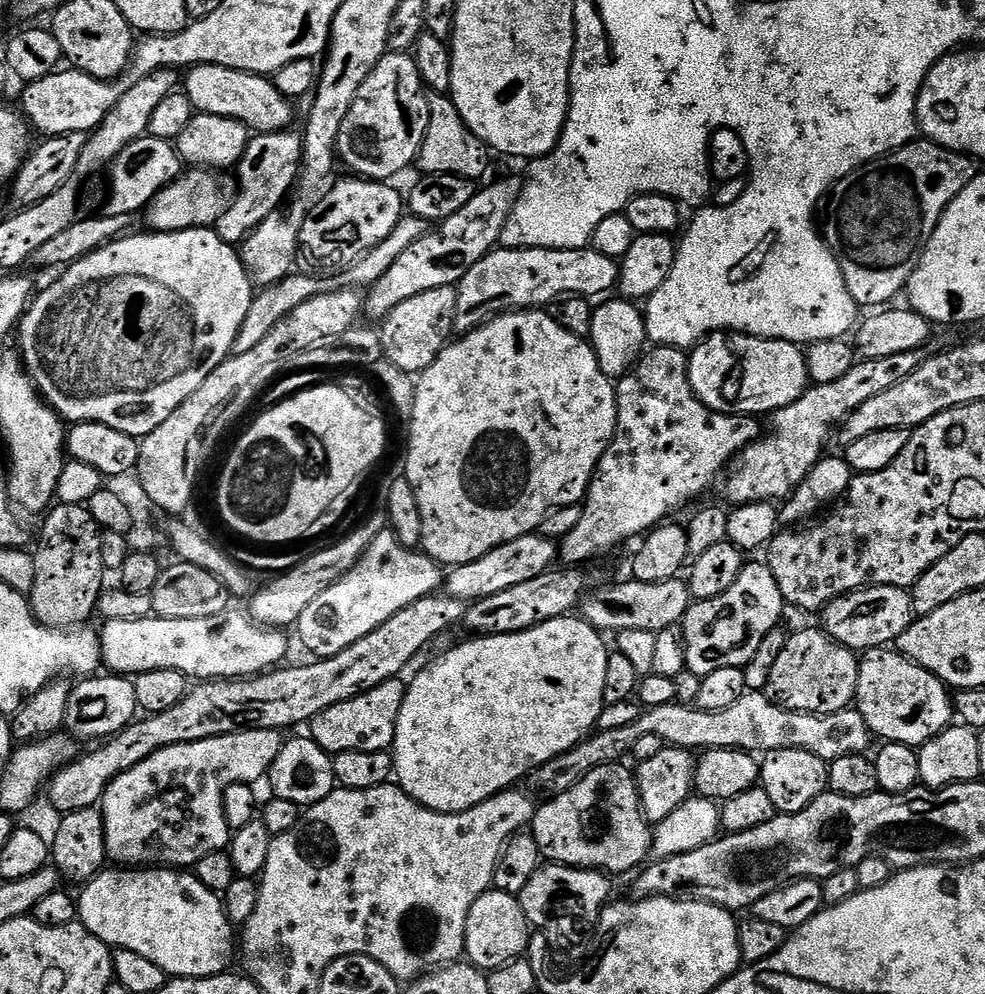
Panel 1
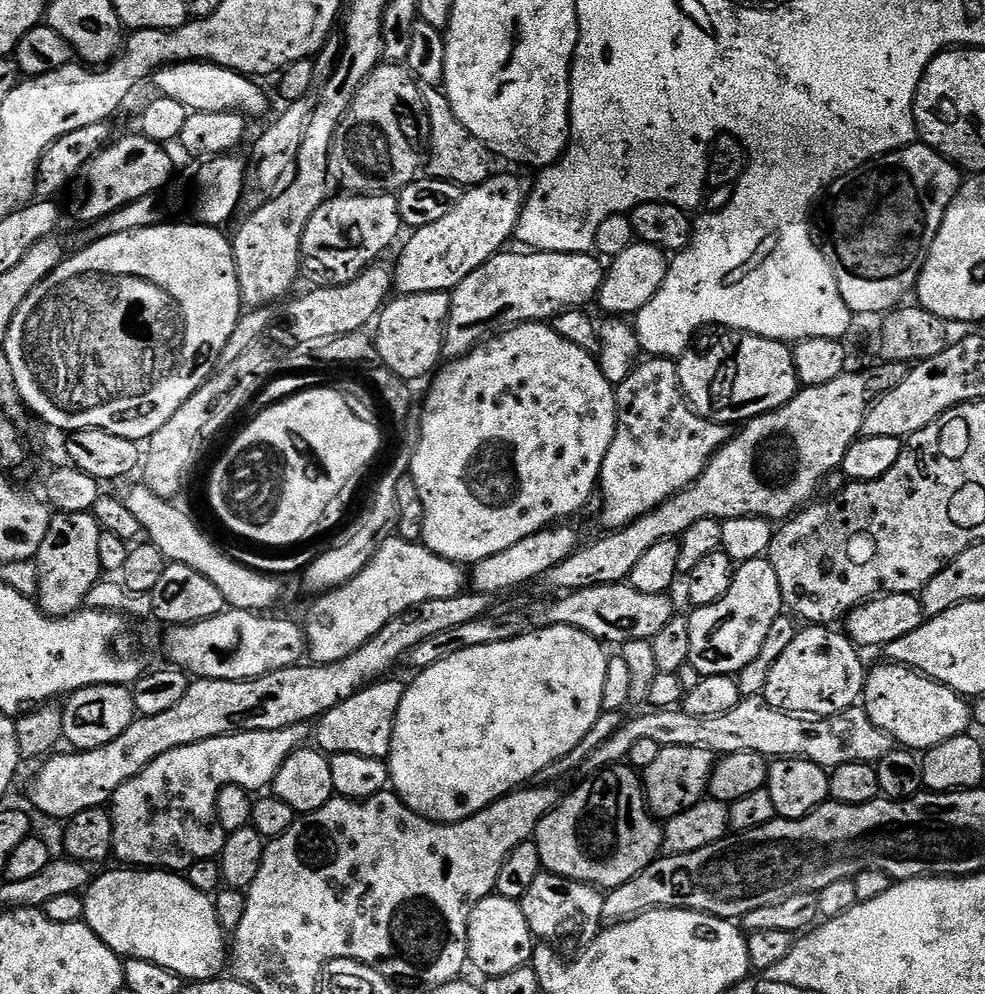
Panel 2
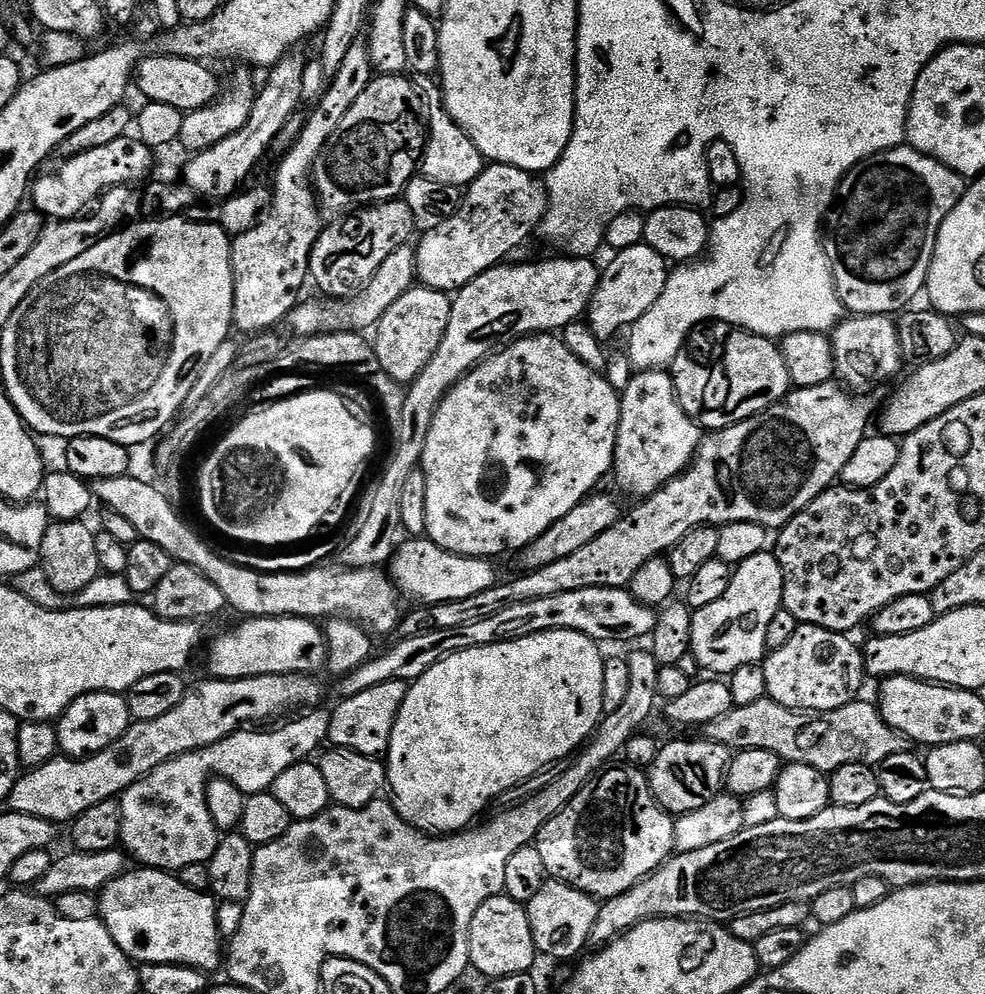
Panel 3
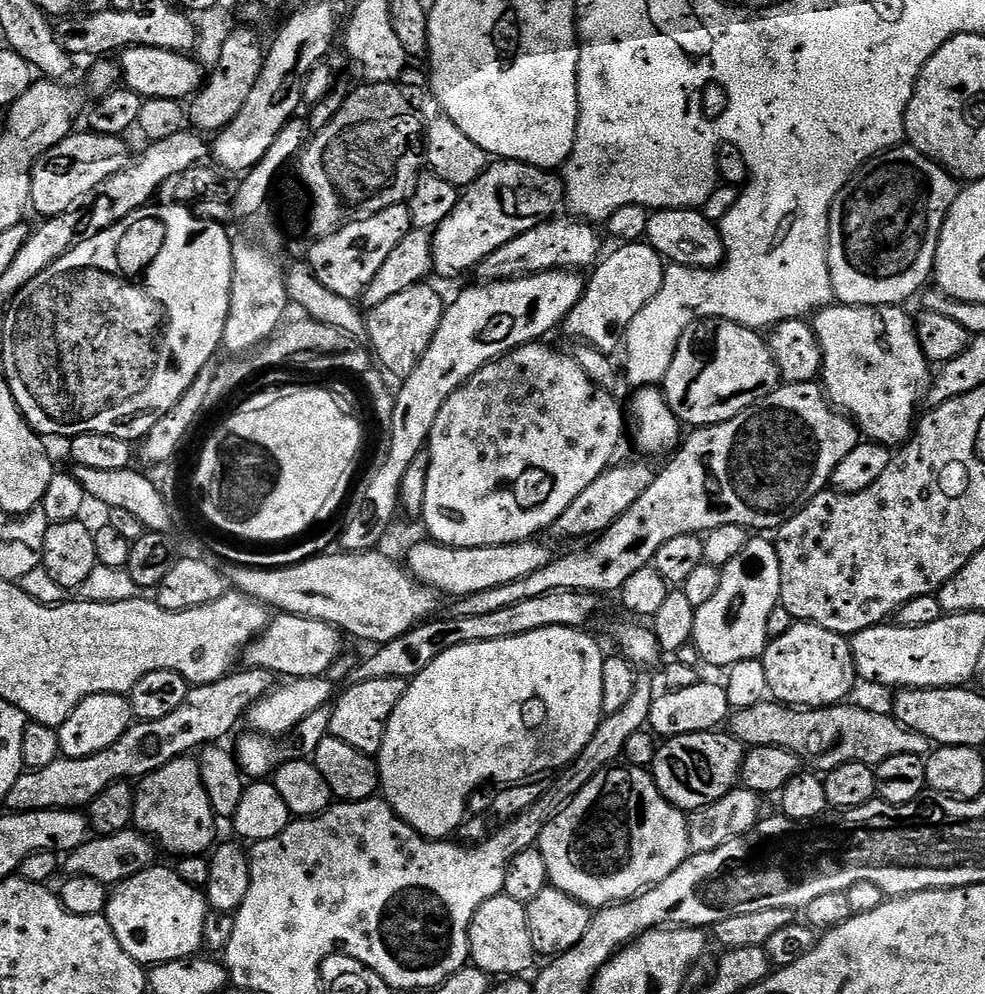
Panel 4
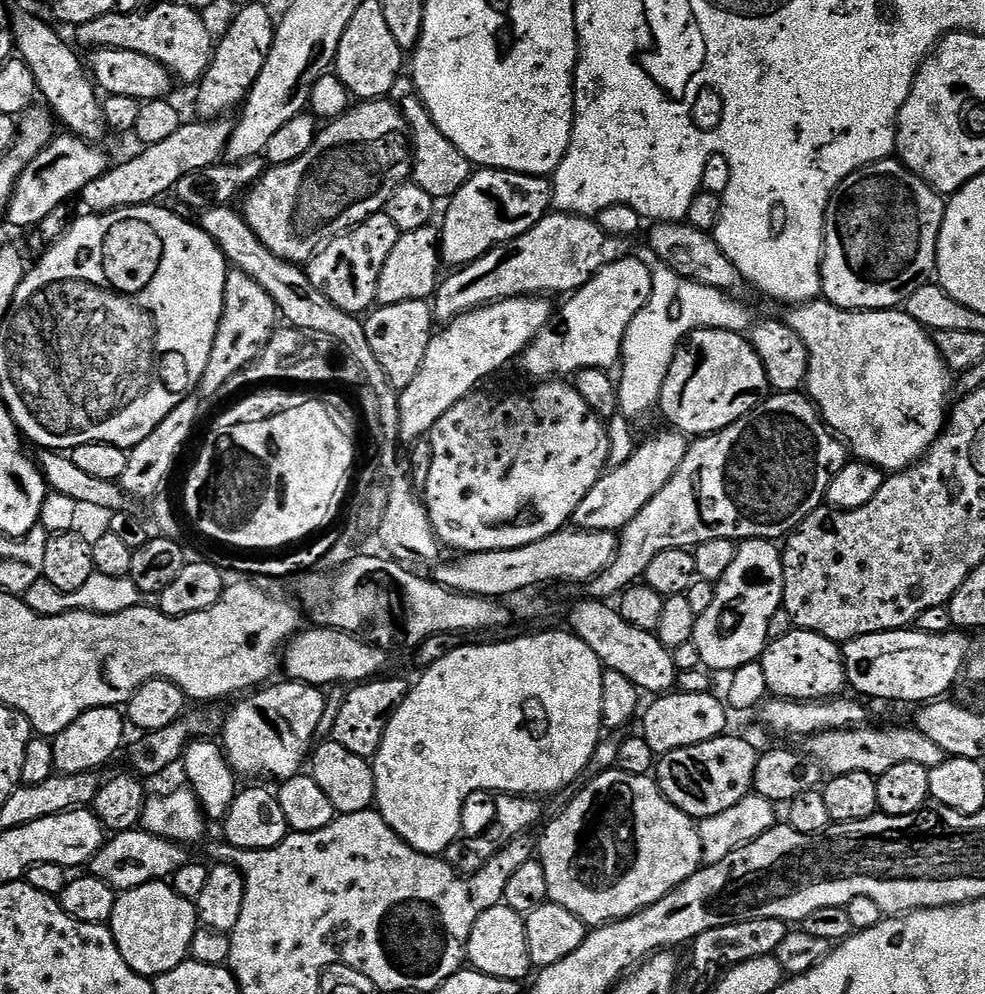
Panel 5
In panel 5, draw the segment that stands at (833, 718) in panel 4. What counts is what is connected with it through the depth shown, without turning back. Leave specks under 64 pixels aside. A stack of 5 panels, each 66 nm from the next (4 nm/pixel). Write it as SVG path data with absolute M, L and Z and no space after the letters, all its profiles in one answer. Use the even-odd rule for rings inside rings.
M857 726L855 728L839 728L829 732L816 732L803 741L805 748L803 751L815 760L829 777L838 774L870 774L878 778L882 774L886 774L886 770L891 770L901 762L915 762L916 765L929 769L938 766L946 759L942 746L935 744L931 738L926 738L926 734L922 734L914 726L908 726L908 728L868 727Z

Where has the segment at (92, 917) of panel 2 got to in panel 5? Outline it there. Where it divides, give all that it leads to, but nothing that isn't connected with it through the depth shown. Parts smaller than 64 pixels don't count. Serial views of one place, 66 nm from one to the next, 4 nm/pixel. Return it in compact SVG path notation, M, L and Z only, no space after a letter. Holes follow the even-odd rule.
M155 880L117 895L110 927L122 958L138 975L155 978L189 959L198 913L195 903L177 894L171 883Z

